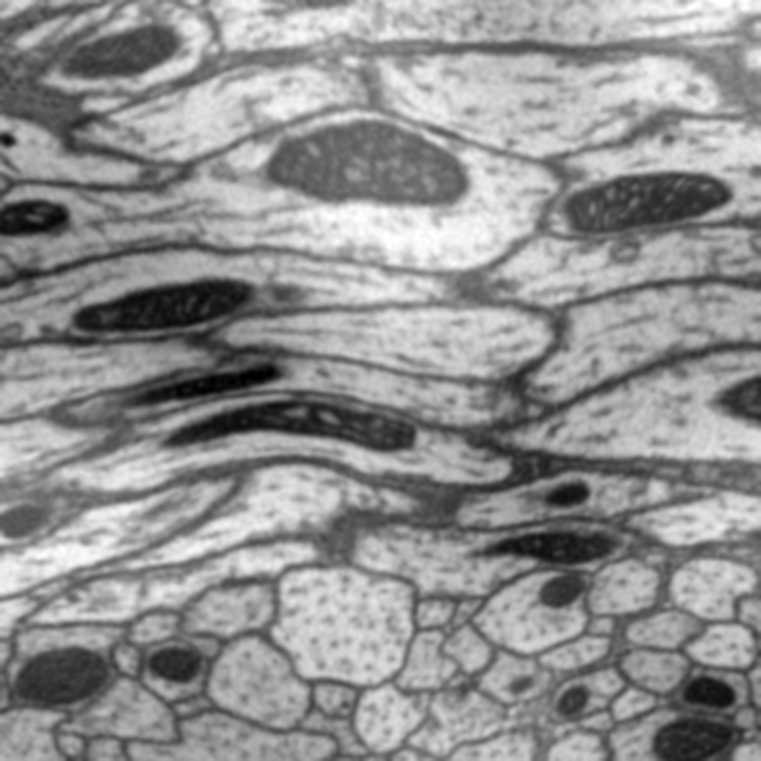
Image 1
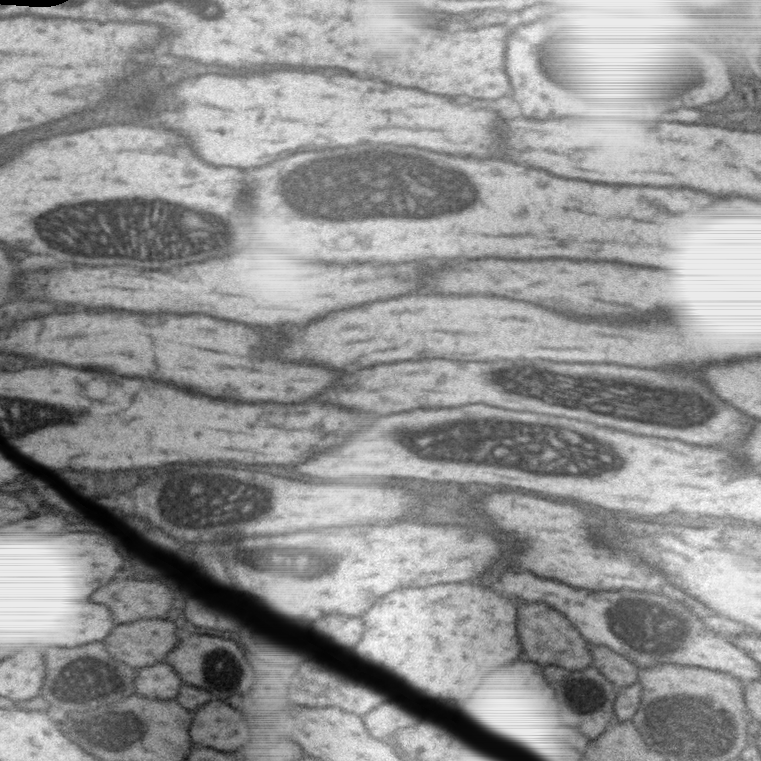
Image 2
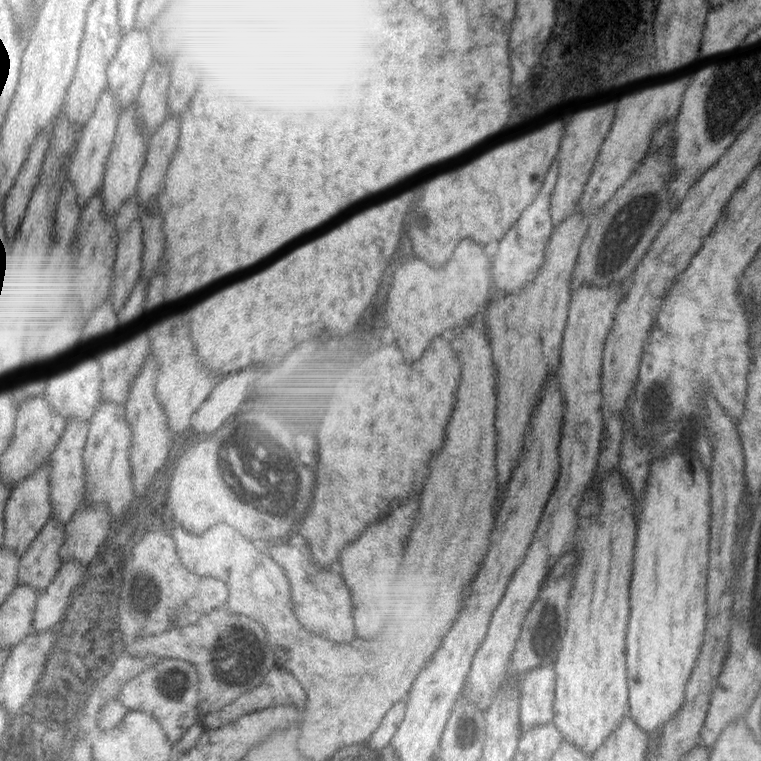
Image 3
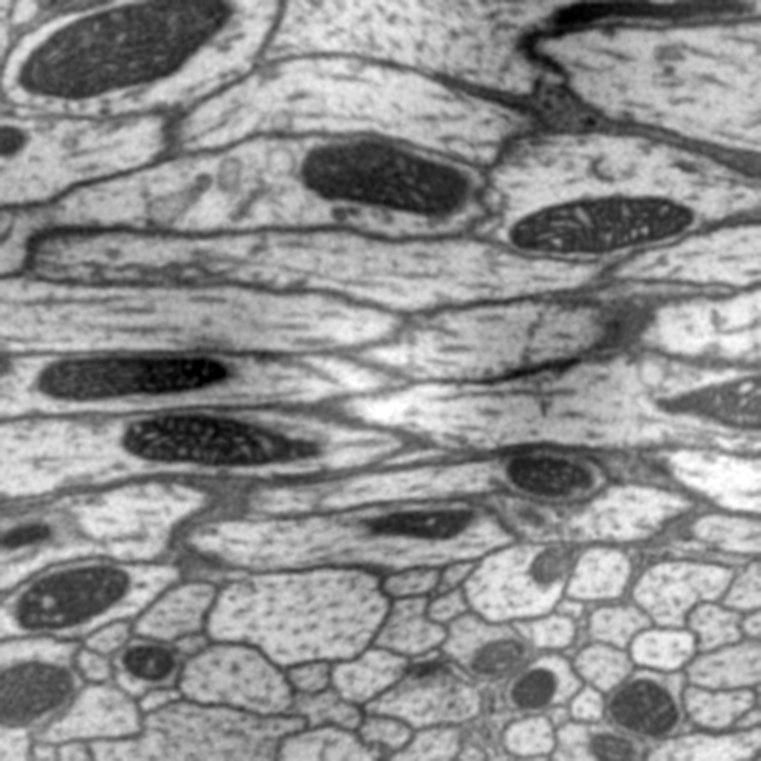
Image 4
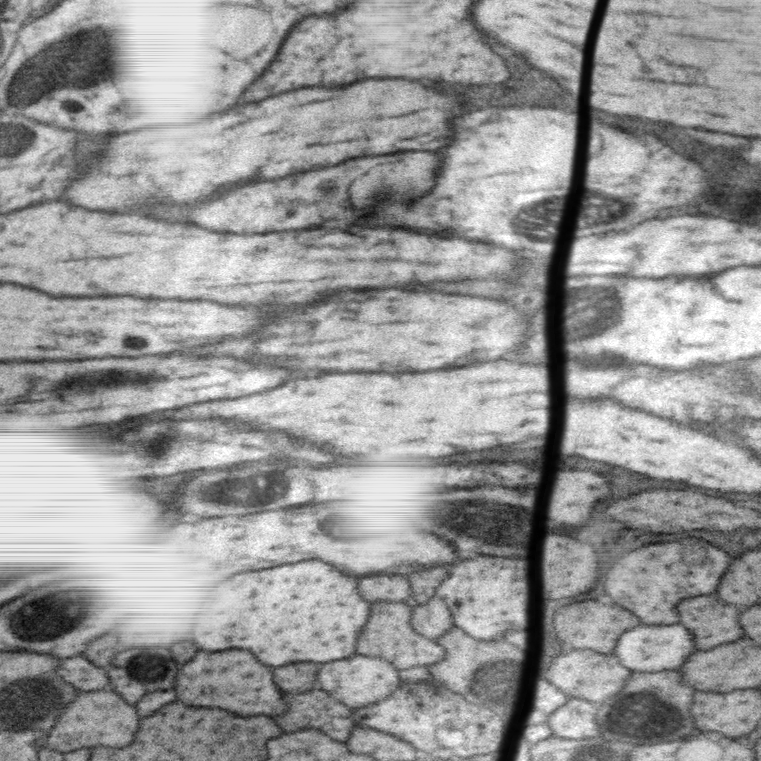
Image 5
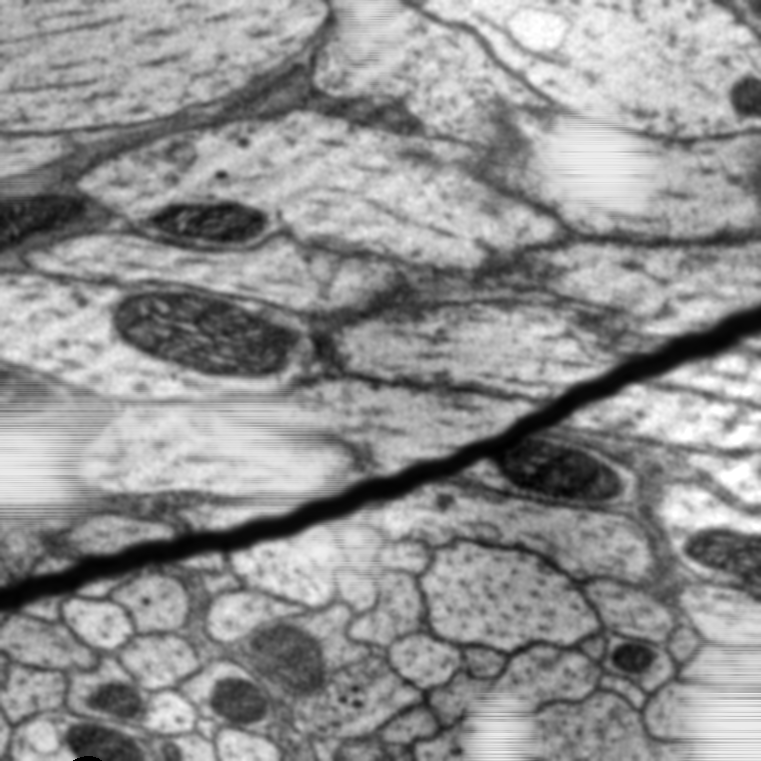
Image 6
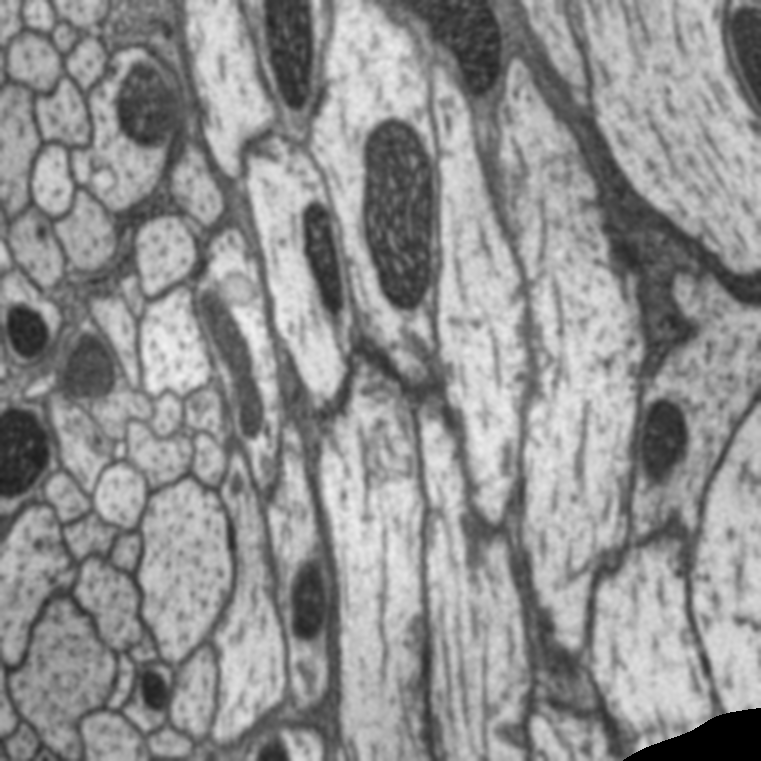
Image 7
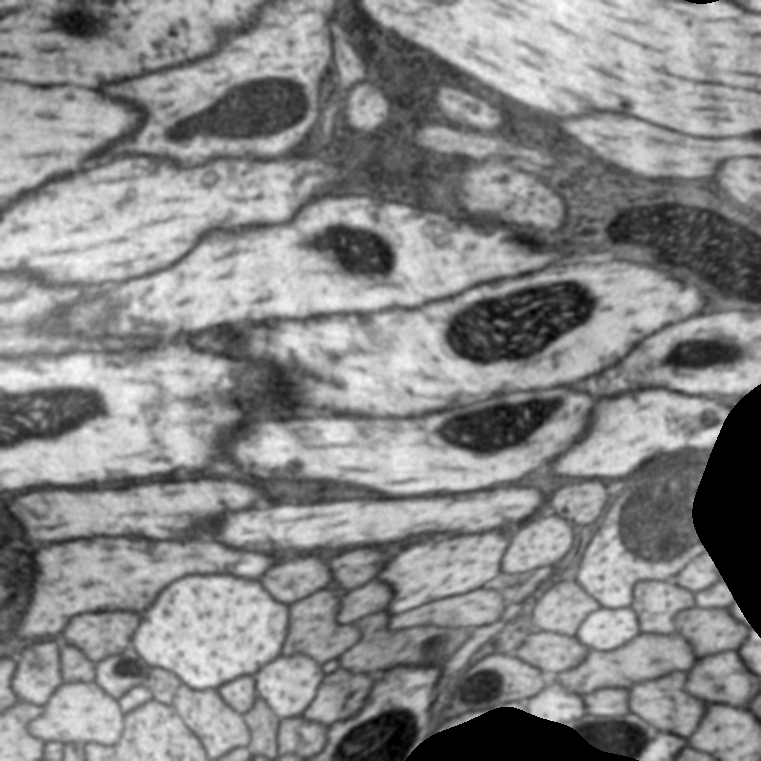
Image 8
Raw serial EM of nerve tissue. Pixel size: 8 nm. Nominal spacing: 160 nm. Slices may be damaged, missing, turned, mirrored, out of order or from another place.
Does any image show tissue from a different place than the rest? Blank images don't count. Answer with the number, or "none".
3

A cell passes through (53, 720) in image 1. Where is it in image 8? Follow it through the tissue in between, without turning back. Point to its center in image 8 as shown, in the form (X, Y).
(12, 747)

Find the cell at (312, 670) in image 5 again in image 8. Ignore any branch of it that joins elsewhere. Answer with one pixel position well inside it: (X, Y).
(242, 695)

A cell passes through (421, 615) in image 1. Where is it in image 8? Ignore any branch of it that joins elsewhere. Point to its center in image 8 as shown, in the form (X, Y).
(304, 578)

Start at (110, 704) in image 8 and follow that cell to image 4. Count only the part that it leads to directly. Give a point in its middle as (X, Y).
(102, 712)

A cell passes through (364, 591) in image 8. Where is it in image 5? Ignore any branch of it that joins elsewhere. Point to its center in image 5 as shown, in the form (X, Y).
(432, 621)

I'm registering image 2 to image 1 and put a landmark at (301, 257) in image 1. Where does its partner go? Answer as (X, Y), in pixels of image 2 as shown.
(443, 260)

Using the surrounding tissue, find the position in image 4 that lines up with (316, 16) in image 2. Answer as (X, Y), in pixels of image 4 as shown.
(457, 25)

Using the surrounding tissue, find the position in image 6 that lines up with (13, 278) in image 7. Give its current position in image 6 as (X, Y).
(198, 698)

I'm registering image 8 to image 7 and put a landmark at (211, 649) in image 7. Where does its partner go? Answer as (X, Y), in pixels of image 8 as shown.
(152, 612)

